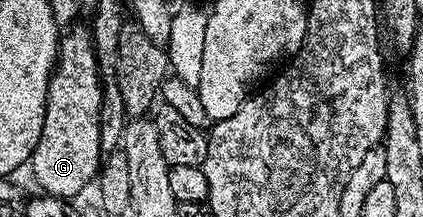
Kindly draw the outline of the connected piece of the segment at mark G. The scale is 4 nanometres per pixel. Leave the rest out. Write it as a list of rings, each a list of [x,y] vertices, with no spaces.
[[[79,26],[64,30],[58,40],[55,70],[47,86],[45,121],[37,149],[29,160],[29,168],[39,182],[38,190],[68,201],[74,200],[74,195],[81,194],[90,183],[92,186],[104,154],[99,128],[103,86],[99,80],[95,42],[91,39],[90,26]]]

